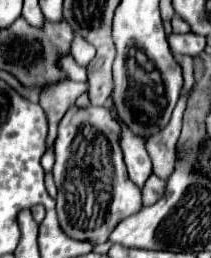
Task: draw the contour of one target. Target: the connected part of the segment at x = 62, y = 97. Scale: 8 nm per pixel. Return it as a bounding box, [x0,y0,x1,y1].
[41,82,88,148]

